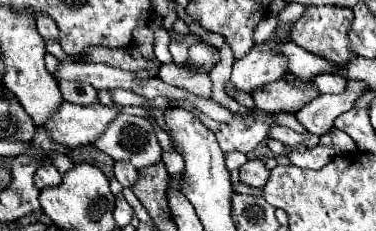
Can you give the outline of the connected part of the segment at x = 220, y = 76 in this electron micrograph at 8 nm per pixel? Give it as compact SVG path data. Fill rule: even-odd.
M224 44L220 48L221 59L214 67L214 70L209 74L213 83L212 99L225 108L228 108L234 113L240 113L244 116L252 114L252 110L241 106L237 101L234 101L224 91L225 83L230 79L232 67L234 64L234 56L231 48Z

